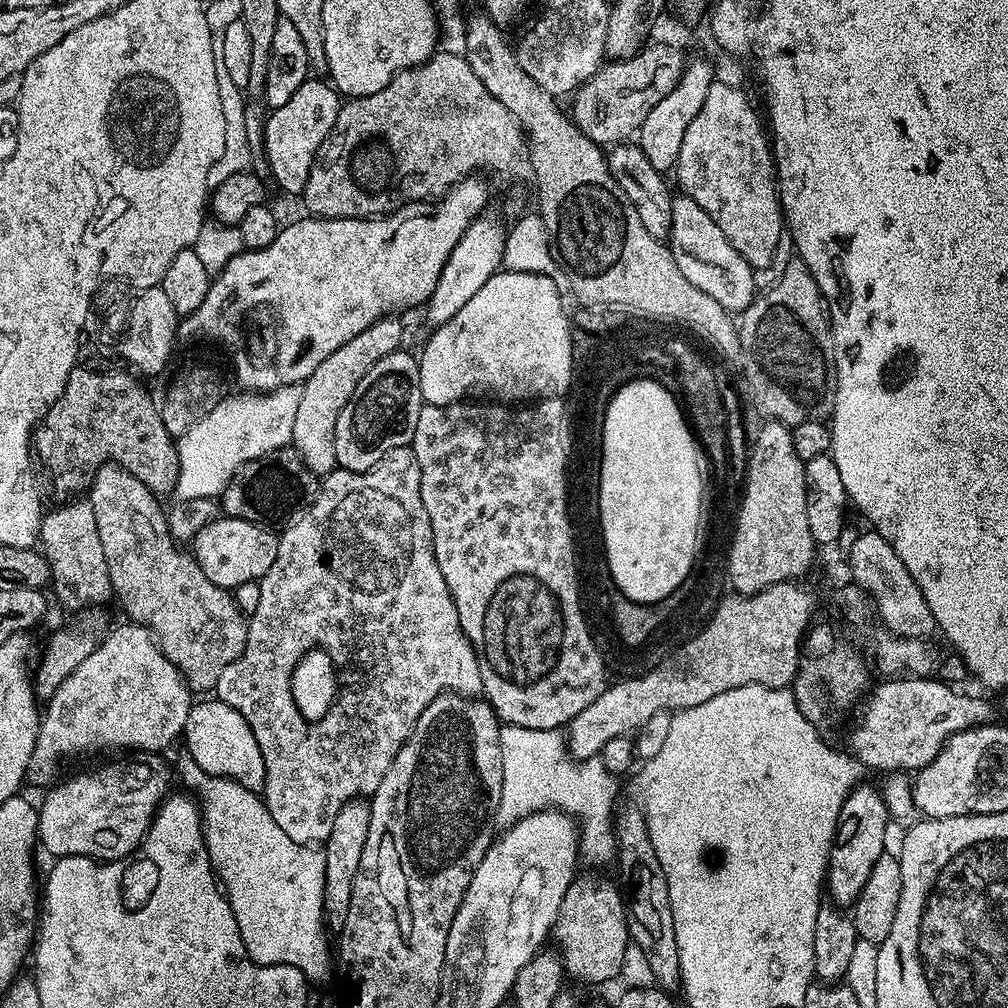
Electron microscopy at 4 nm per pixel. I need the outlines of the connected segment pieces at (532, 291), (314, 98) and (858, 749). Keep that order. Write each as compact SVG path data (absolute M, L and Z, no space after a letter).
M507 270L495 272L490 282L486 282L486 286L482 286L482 290L478 290L478 294L474 294L474 298L470 298L470 302L466 302L466 306L462 306L462 310L458 310L454 318L450 318L450 322L439 325L433 331L436 333L425 342L424 349L418 352L420 389L424 402L446 406L463 401L465 398L491 398L496 402L539 402L545 398L563 397L572 387L572 333L574 331L573 325L568 325L564 304L565 301L558 294L550 278L533 272L509 272Z
M309 78L298 86L298 90L291 96L286 106L278 106L267 113L264 122L264 159L268 162L271 179L276 179L276 184L284 192L299 197L306 186L306 178L310 178L310 170L316 161L324 140L330 134L334 122L340 113L342 97L327 79L315 80Z
M914 676L911 678L888 678L880 684L874 691L867 697L866 703L863 705L864 713L860 716L860 721L856 724L856 729L852 732L852 749L850 749L851 755L855 759L859 760L861 764L864 765L865 769L872 770L872 768L877 768L878 771L884 772L883 774L912 774L921 768L925 768L930 762L934 762L934 758L942 750L944 743L949 740L954 734L958 734L962 730L967 728L979 728L982 724L993 723L994 716L992 716L992 708L983 700L980 696L963 696L960 690L955 687L949 686L944 683L943 680L939 678L925 678L922 676Z

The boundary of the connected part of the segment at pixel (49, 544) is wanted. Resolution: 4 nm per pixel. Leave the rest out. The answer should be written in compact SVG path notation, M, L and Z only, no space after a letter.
M72 498L69 504L56 508L53 512L45 511L40 522L39 551L48 559L50 580L56 583L56 596L68 608L77 610L92 610L104 606L108 599L112 600L114 593L110 582L110 570L106 566L106 554L102 554L102 538L98 538L98 522L94 518L91 499Z

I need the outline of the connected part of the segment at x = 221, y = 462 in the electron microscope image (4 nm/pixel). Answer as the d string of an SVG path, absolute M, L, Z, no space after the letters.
M301 385L282 386L273 392L244 390L239 394L241 396L225 395L206 418L179 437L180 469L174 489L177 501L219 497L243 464L291 445L294 417L298 414L298 401L302 399Z

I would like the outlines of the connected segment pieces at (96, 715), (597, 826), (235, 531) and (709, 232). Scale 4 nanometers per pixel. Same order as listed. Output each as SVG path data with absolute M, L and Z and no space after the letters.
M124 622L121 628L113 627L94 654L90 654L90 658L86 658L86 662L82 662L47 701L48 709L43 709L40 733L28 763L27 783L51 785L57 779L60 760L67 756L80 756L83 752L104 752L107 748L145 748L145 753L159 753L164 750L160 748L166 747L175 736L177 739L183 733L193 703L194 693L184 676L174 662L162 654L156 645L156 637L144 625Z
M504 724L500 730L500 749L502 750L502 798L498 798L496 824L507 826L517 824L535 812L555 810L564 812L578 821L580 834L580 856L588 864L604 864L613 859L617 851L614 835L614 805L618 799L616 793L617 777L606 770L606 766L599 758L587 762L573 760L566 743L563 731L551 728L550 730L530 730L522 726Z
M221 515L211 520L196 535L195 540L191 541L190 548L202 574L206 574L210 582L214 582L216 586L233 590L242 586L244 582L262 579L270 570L270 566L274 566L274 558L278 558L279 545L280 537L271 527L246 522L242 518Z
M683 194L672 197L672 209L670 210L670 230L668 231L667 243L672 250L674 262L678 262L678 270L692 285L698 286L702 294L710 294L718 306L722 306L727 312L742 314L751 306L758 295L756 273L730 246L730 238L722 234L718 222L694 202L694 198Z

